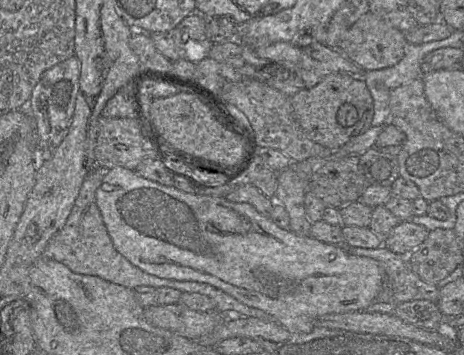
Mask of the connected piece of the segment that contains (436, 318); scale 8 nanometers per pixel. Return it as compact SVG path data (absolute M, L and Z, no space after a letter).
M427 300L398 303L394 314L407 323L427 330L437 330L445 319L437 304Z

